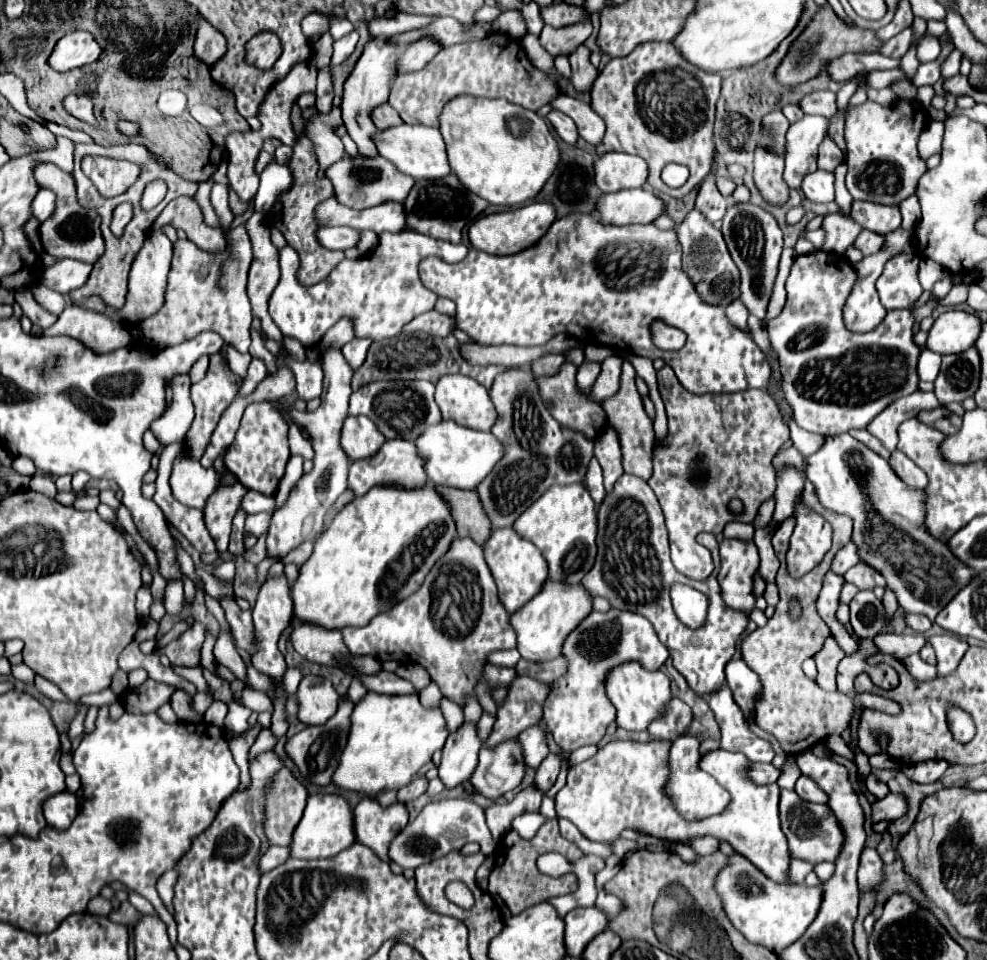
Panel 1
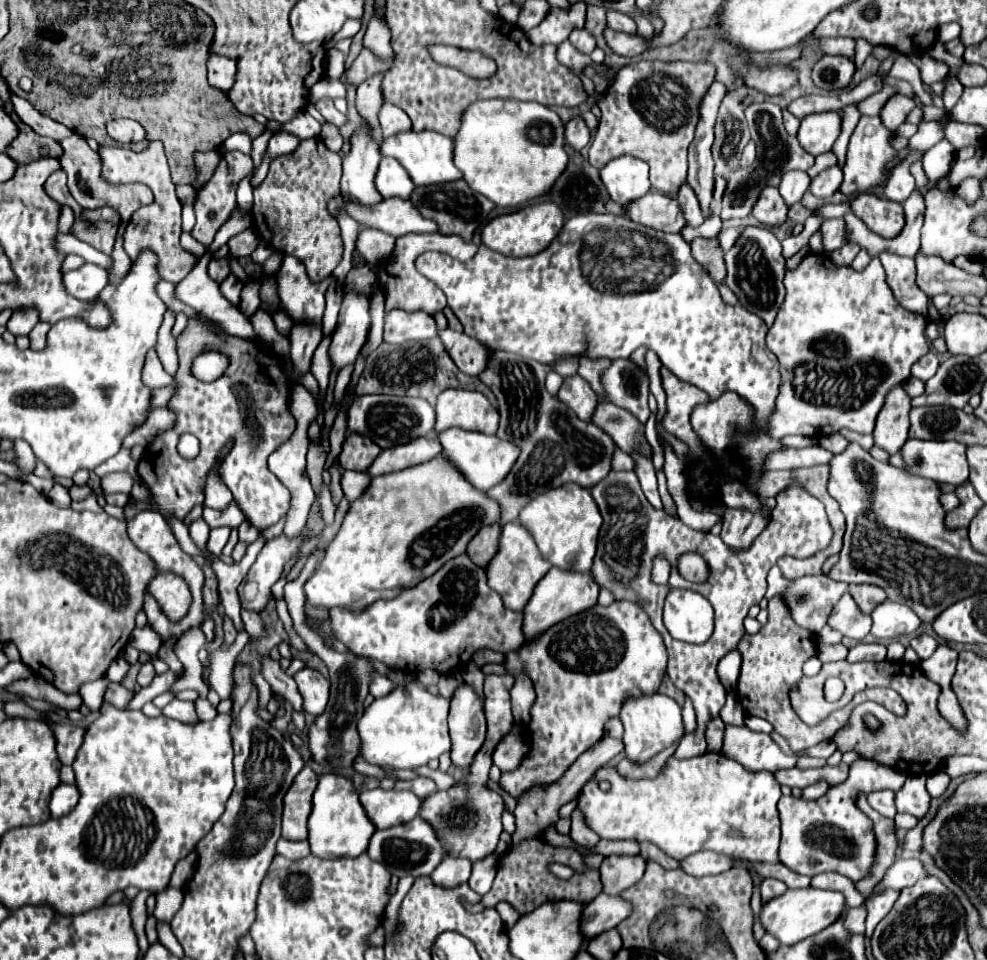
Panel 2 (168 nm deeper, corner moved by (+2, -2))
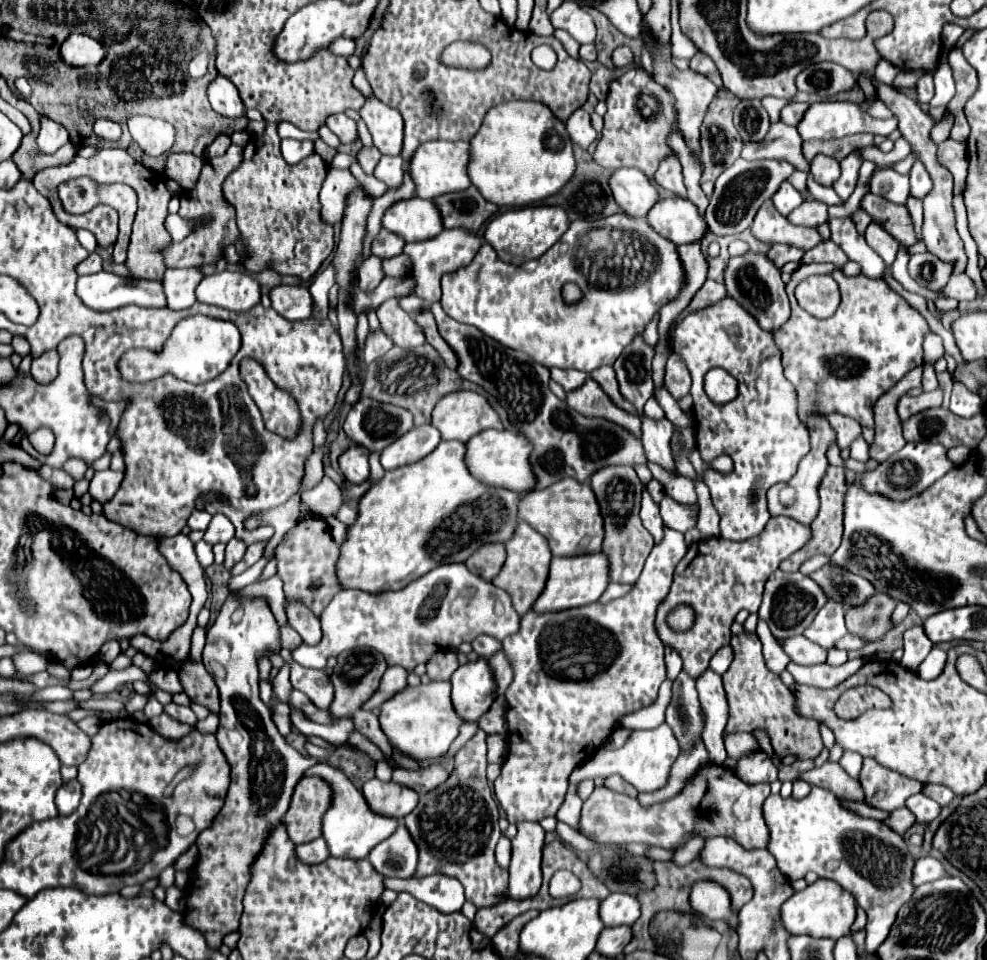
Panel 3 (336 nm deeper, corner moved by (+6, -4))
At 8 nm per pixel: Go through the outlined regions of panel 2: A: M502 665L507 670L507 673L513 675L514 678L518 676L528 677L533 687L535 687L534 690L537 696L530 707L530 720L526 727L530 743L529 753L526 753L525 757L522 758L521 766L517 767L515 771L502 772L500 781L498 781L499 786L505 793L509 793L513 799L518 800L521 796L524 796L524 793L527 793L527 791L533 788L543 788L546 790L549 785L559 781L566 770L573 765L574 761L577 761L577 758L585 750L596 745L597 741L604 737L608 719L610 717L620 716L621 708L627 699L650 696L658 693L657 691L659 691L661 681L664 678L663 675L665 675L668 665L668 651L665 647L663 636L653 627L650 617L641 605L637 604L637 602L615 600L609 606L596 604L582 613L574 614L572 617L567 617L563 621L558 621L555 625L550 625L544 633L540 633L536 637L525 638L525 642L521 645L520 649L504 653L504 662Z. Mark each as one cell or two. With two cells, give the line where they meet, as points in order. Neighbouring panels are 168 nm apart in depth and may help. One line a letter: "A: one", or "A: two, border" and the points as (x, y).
A: one

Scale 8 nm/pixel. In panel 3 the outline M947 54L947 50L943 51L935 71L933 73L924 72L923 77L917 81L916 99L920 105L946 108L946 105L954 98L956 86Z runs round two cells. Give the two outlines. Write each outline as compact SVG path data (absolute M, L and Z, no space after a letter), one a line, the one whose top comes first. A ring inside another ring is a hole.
M943 51L942 56L940 56L939 65L935 68L932 73L934 77L934 96L927 107L945 107L954 98L956 93L955 81L953 80L953 75L951 67L948 64L947 55L948 51Z
M924 72L923 77L917 81L916 92L916 99L920 105L927 106L934 96L934 77L932 77L932 73Z

